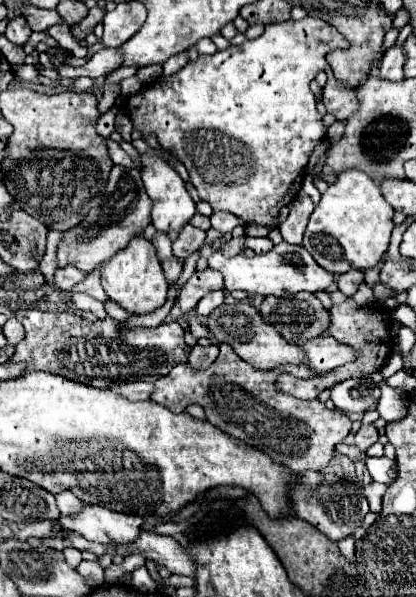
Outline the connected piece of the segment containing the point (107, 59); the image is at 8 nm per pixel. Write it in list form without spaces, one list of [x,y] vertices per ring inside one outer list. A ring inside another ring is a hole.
[[[102,49],[98,51],[86,65],[82,67],[72,67],[72,65],[62,65],[62,67],[54,67],[50,61],[48,61],[48,55],[42,53],[40,55],[40,63],[44,67],[52,67],[56,69],[62,77],[66,79],[76,79],[76,77],[92,77],[92,79],[98,79],[98,77],[106,77],[110,73],[114,73],[118,67],[122,67],[122,55],[118,55],[118,49]]]

